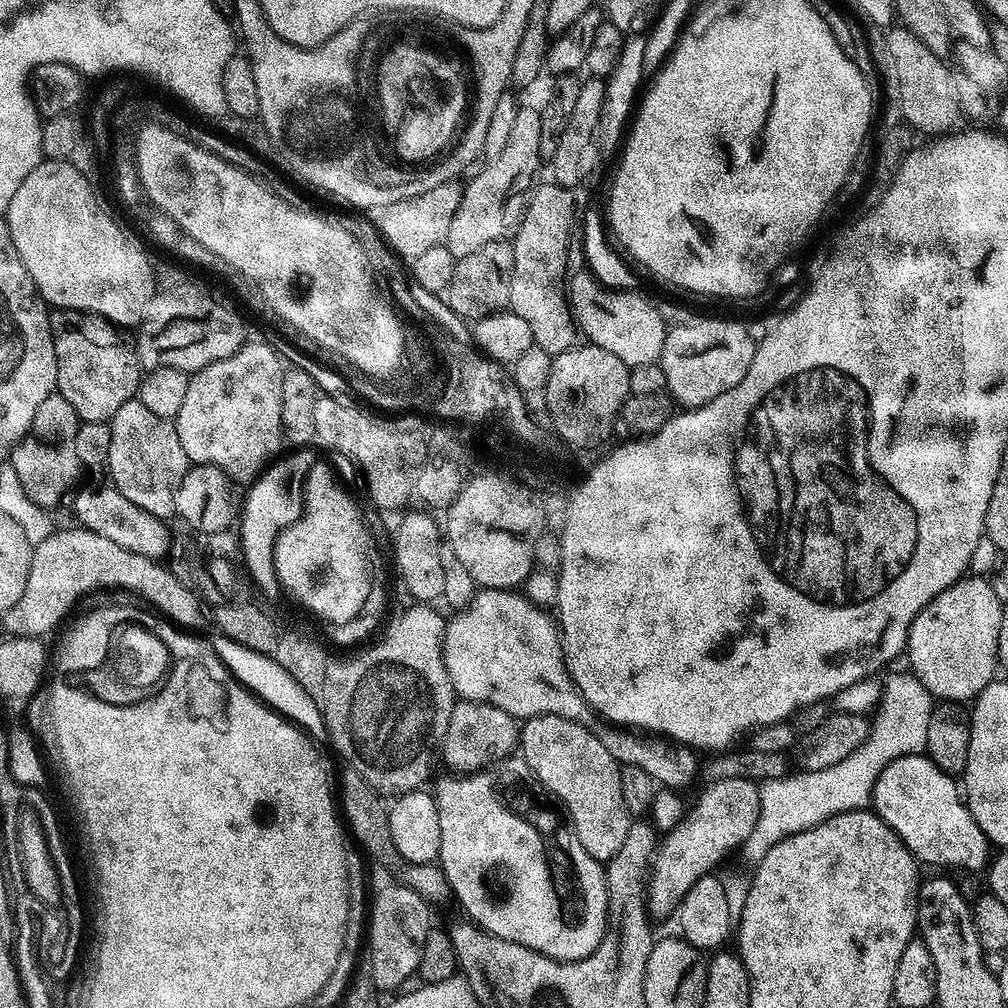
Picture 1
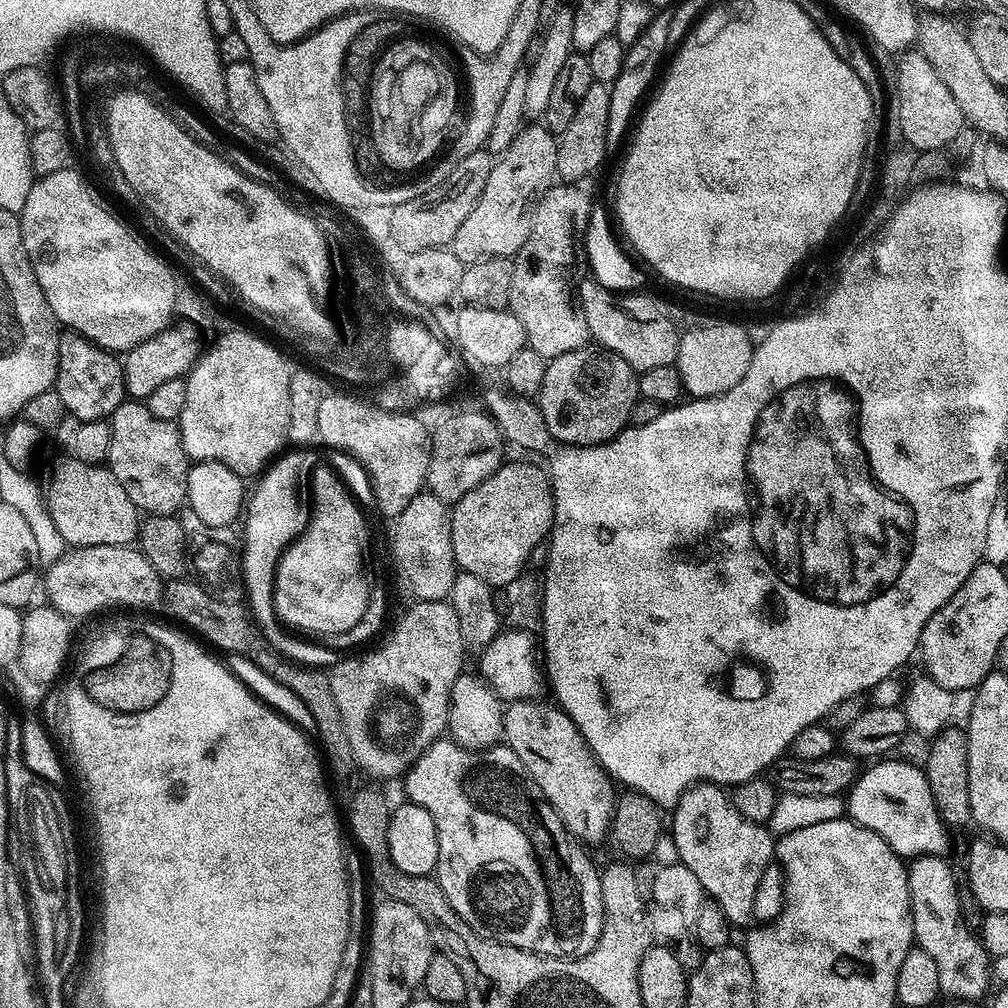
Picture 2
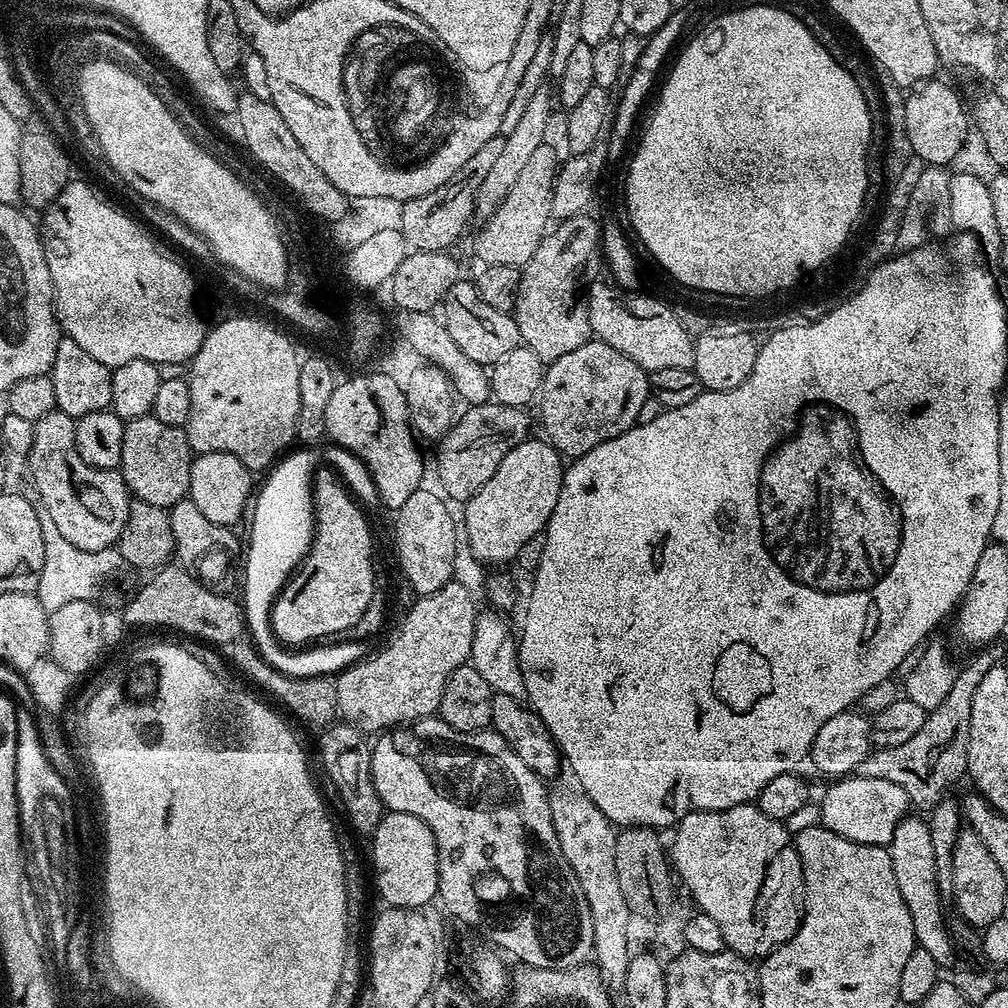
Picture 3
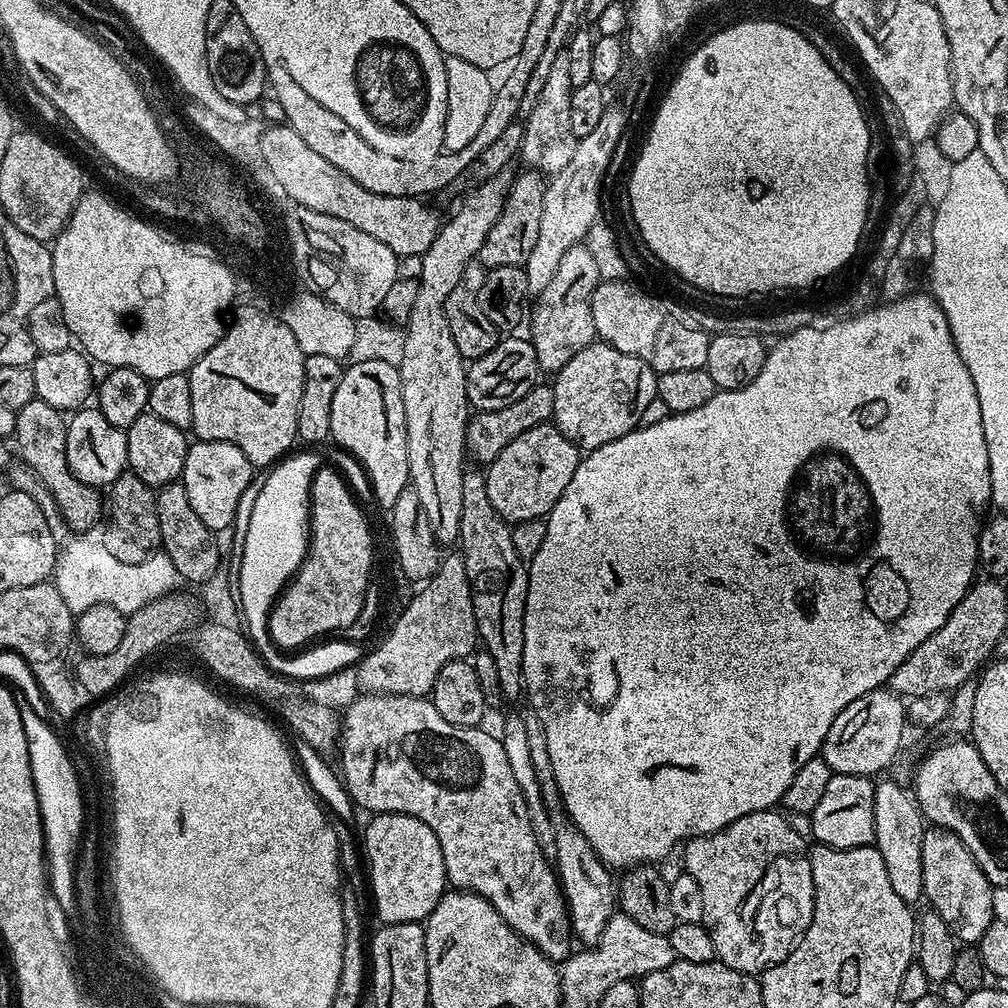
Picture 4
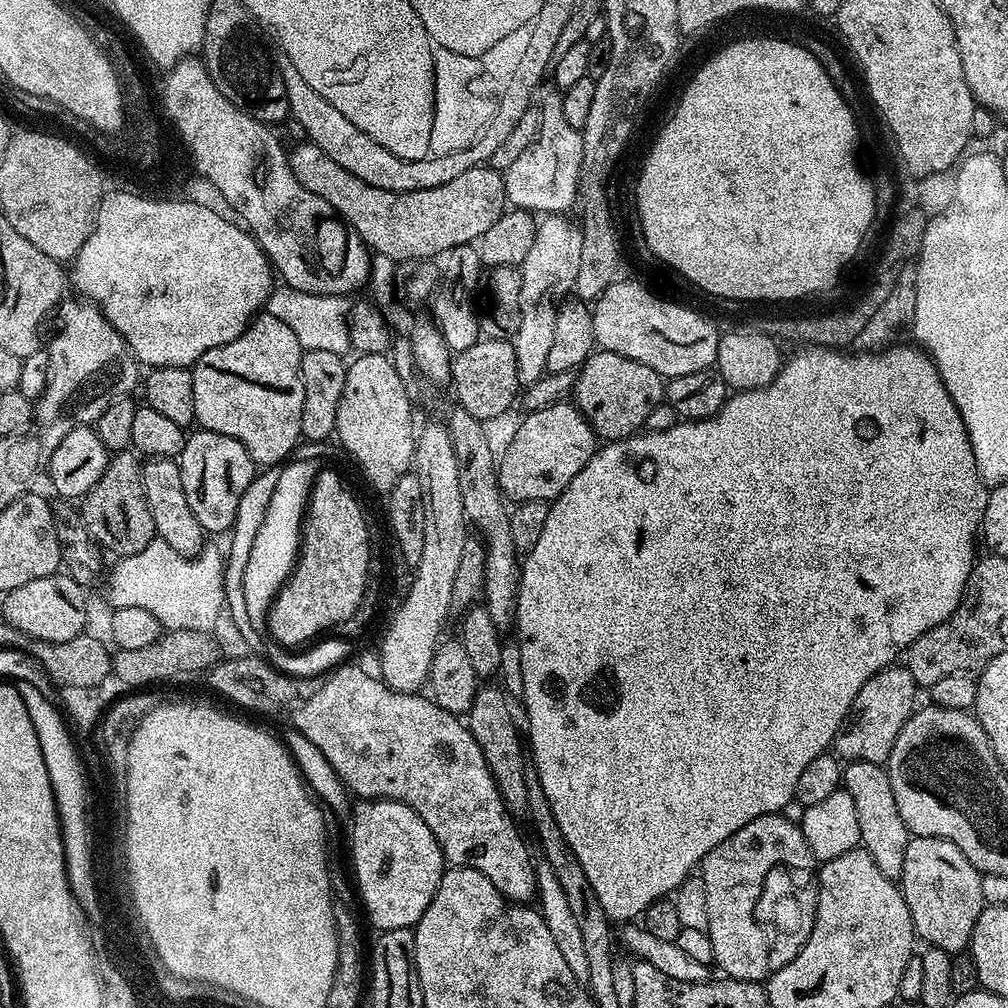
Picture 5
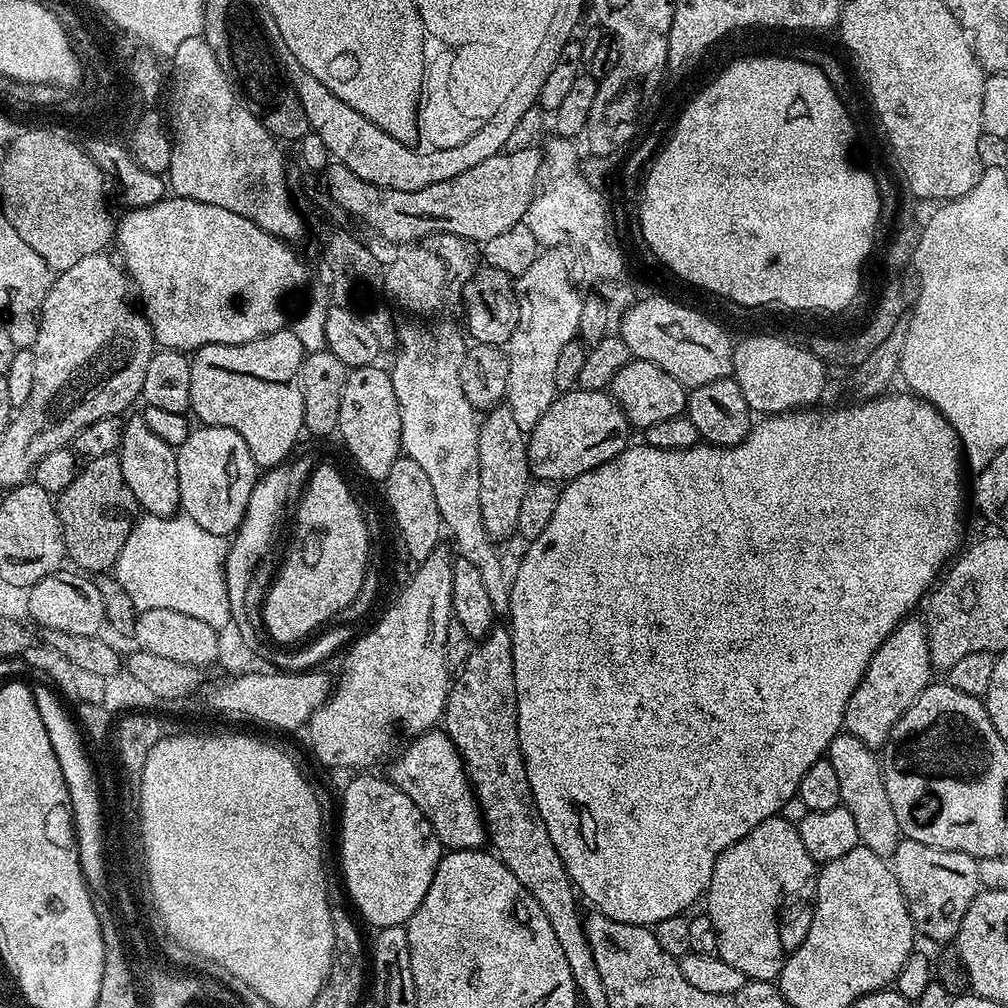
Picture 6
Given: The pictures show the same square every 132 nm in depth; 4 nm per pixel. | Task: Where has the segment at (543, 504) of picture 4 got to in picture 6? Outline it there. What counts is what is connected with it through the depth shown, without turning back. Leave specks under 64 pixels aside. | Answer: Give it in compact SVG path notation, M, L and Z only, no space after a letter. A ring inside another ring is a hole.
M585 388L564 390L542 414L538 426L527 433L528 470L540 482L567 482L594 470L623 448L629 447L630 425L618 402L607 391L588 392Z

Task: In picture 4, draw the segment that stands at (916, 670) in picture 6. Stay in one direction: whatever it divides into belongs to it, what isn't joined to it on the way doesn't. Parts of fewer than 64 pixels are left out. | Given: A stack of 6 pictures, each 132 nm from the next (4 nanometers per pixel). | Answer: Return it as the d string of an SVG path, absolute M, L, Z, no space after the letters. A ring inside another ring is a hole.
M887 686L870 690L862 694L862 698L854 698L854 702L850 702L846 710L842 710L838 718L834 718L830 726L830 734L826 734L822 749L826 766L830 766L832 773L838 776L875 777L880 774L875 772L880 772L895 762L896 755L900 752L900 743L904 740L904 728L906 729L905 701Z

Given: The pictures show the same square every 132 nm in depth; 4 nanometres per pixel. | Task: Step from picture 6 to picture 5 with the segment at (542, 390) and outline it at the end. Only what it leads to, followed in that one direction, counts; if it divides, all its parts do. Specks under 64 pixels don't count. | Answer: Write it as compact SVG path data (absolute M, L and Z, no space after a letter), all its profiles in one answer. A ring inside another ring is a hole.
M564 214L545 215L536 225L536 233L526 258L518 266L522 274L522 318L518 322L518 334L512 337L511 342L514 358L518 360L518 378L524 386L538 382L548 372L556 311L573 291L578 266L581 265L581 229L575 223L572 225L568 219Z

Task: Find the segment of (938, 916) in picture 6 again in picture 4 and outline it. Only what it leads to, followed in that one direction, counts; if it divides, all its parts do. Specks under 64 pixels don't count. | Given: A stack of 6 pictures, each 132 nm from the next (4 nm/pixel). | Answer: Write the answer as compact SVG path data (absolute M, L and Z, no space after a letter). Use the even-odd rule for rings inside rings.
M925 827L922 838L922 886L923 899L929 900L931 911L942 916L946 926L964 946L979 945L982 934L992 925L994 919L994 885L974 862L970 850L949 828Z

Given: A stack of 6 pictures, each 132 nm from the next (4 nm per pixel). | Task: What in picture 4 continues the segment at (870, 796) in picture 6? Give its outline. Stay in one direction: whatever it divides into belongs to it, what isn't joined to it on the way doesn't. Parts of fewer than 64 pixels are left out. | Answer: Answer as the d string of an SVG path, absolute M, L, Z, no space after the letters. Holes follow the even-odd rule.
M896 780L875 781L874 790L874 846L882 854L882 862L886 862L886 874L890 877L890 886L909 906L915 905L923 897L922 886L922 838L926 821L924 813L916 804L916 797L908 792Z

